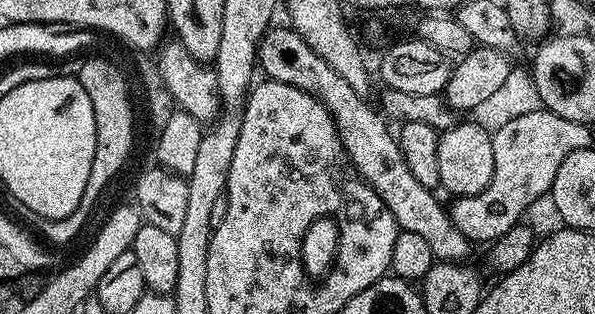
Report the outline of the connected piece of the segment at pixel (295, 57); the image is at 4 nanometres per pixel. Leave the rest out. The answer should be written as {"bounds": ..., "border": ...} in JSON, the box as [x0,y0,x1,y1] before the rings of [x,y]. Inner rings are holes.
{"bounds":[258,25,472,263],"border":[[[273,25],[262,36],[258,46],[258,64],[269,79],[296,86],[314,94],[329,110],[338,128],[342,144],[350,156],[359,177],[380,194],[392,211],[401,231],[419,234],[433,250],[437,261],[463,263],[468,260],[472,242],[456,230],[447,207],[440,204],[431,189],[421,186],[408,169],[397,137],[392,136],[387,119],[366,104],[354,90],[355,85],[327,63],[293,27]]]}

